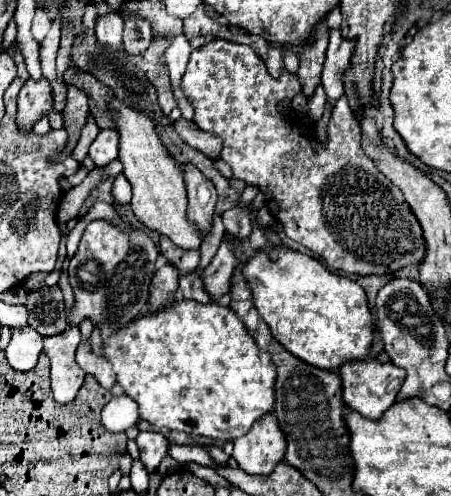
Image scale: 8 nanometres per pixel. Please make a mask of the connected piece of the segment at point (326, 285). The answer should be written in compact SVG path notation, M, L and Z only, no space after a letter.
M278 247L278 261L272 261L268 251L258 251L248 263L244 265L244 275L254 293L254 305L260 317L268 323L272 335L298 359L308 365L320 367L324 371L340 369L344 363L350 361L364 361L370 355L372 339L374 339L374 319L368 309L368 299L364 289L336 273L330 273L320 261L310 255Z

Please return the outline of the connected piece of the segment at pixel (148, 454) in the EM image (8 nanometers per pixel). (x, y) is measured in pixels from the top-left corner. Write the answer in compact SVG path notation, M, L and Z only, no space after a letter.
M140 433L138 439L138 449L140 449L140 461L148 473L154 473L160 461L168 455L168 441L160 433Z

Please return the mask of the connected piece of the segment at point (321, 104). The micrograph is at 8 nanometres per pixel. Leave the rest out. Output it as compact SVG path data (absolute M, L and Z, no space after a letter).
M318 85L314 99L308 99L308 113L314 117L314 121L322 119L322 115L324 115L324 107L326 107L326 93L324 93L322 85Z

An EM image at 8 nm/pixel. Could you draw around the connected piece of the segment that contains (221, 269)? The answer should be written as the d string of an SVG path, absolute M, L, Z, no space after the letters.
M224 239L216 257L212 259L212 263L202 273L206 293L210 295L212 301L220 301L224 295L228 295L230 277L232 277L234 267L236 267L236 257L232 253L232 247Z

